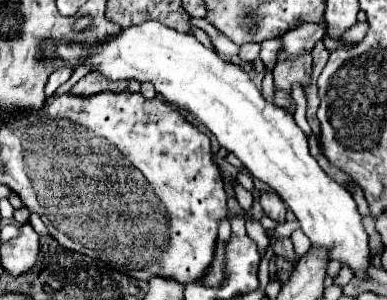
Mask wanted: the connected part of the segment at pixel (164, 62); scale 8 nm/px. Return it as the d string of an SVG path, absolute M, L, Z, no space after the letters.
M160 21L126 27L92 45L82 41L54 43L46 39L40 43L40 53L46 65L60 59L64 63L78 63L78 67L90 67L110 81L138 79L140 83L152 83L158 97L188 109L214 133L220 147L234 153L252 177L264 181L284 199L314 247L322 247L332 261L350 267L354 277L368 281L370 241L356 201L320 169L294 117L286 109L268 103L240 65L222 59L196 37L178 33Z

